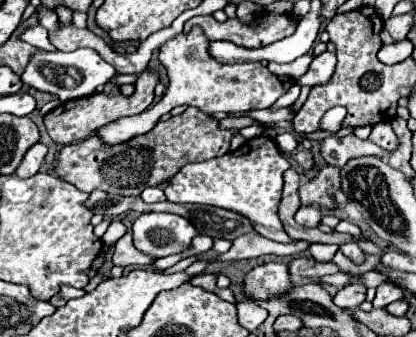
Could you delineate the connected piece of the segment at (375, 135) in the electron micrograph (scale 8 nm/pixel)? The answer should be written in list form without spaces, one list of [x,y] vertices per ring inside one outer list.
[[[379,122],[379,124],[375,124],[373,130],[371,130],[369,140],[375,142],[379,148],[387,150],[387,152],[395,150],[395,146],[397,146],[397,142],[399,142],[399,140],[395,138],[395,132],[393,132],[393,128],[391,128],[391,122]]]

